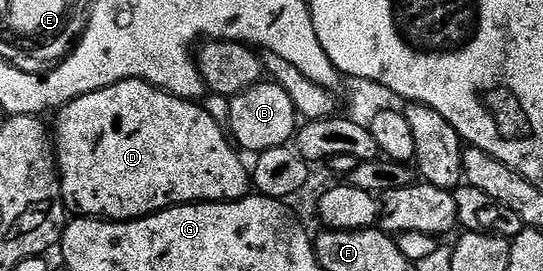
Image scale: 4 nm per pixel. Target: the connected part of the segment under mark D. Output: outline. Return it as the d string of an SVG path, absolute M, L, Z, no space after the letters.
M126 79L74 99L59 110L58 116L56 129L54 125L54 148L64 208L69 214L134 221L173 205L240 201L249 196L250 169L247 164L244 166L245 158L230 140L225 126L215 122L203 104L196 101L183 101L142 79Z

